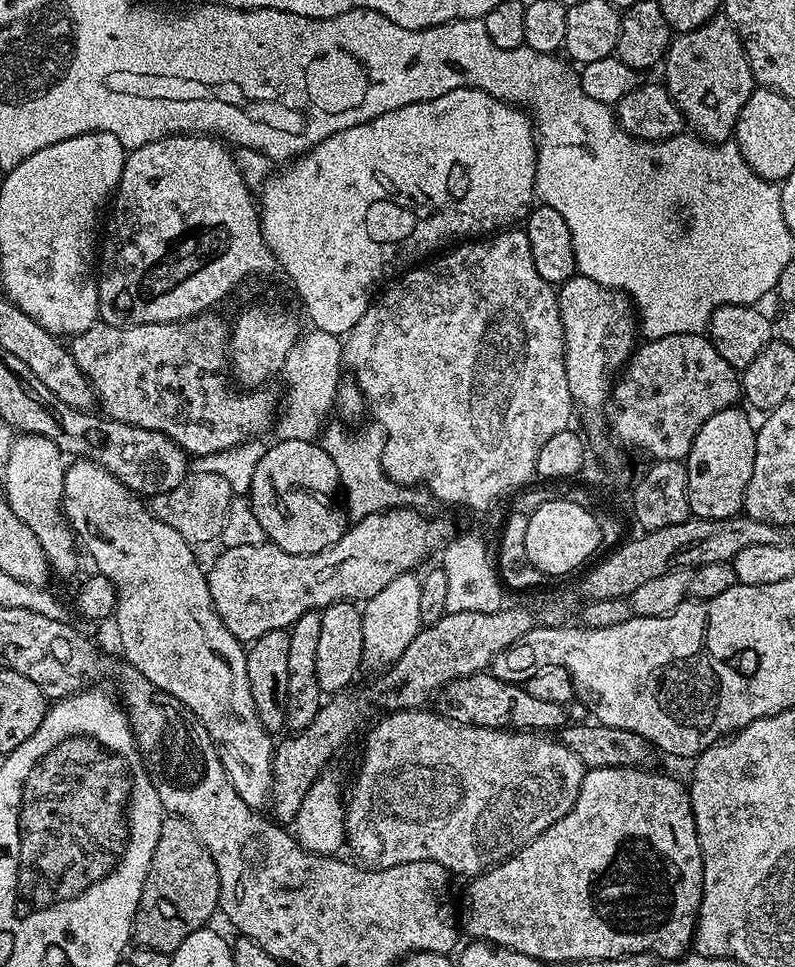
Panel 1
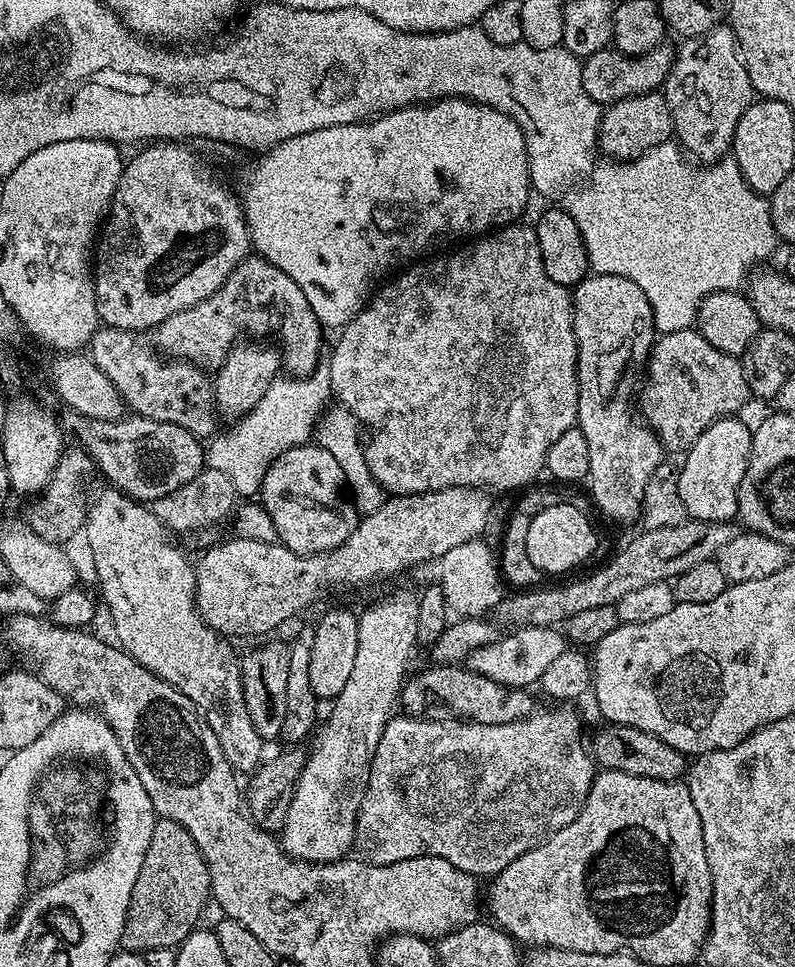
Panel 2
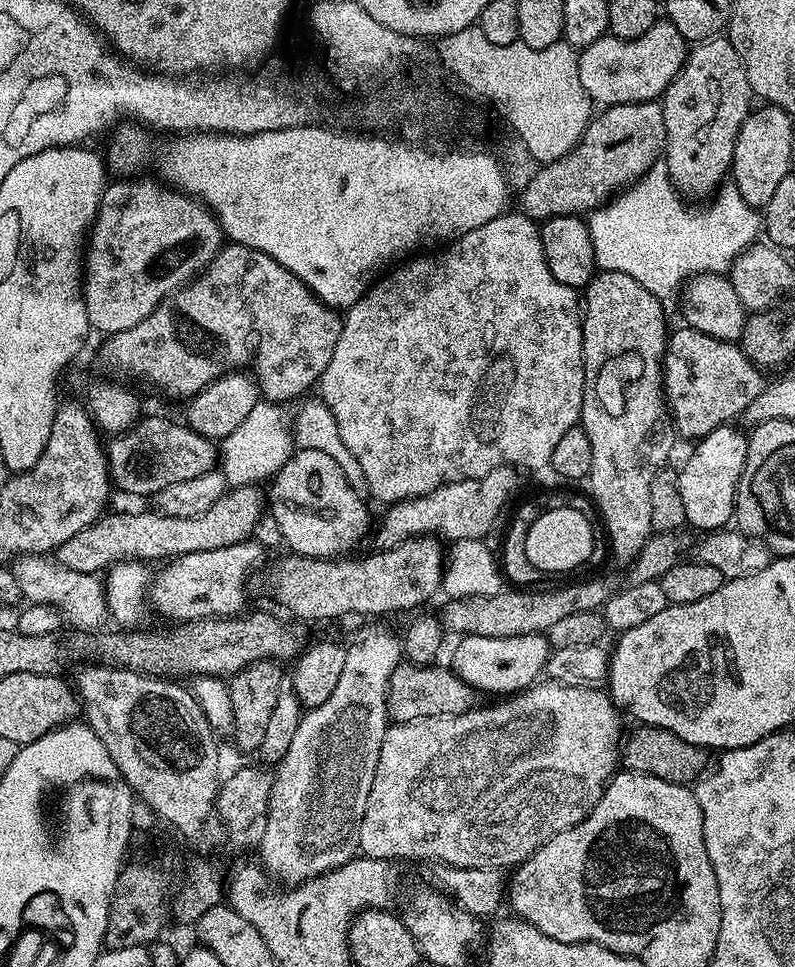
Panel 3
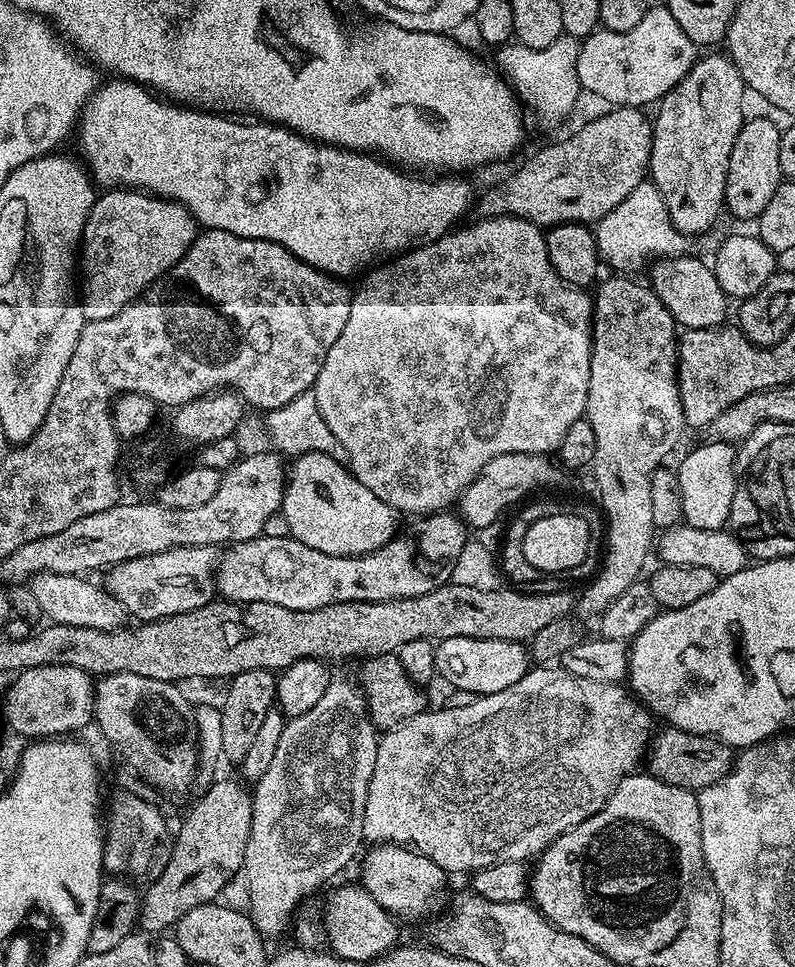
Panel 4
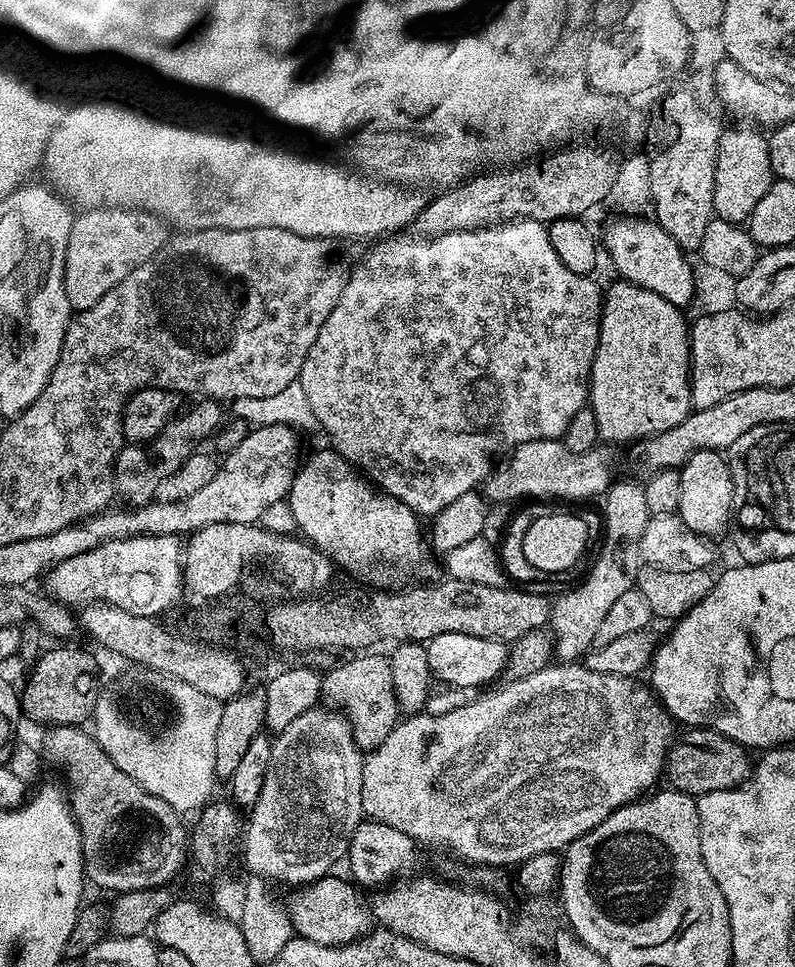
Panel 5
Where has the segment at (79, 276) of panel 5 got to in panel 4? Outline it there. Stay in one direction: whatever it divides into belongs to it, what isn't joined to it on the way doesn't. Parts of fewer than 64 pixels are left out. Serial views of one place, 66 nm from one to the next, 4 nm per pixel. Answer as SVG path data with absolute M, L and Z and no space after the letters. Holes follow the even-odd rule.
M115 188L101 191L92 203L80 239L78 272L81 277L84 275L85 294L92 299L94 307L108 308L109 313L121 312L127 304L143 297L157 281L172 271L197 235L196 221L180 204L139 190Z

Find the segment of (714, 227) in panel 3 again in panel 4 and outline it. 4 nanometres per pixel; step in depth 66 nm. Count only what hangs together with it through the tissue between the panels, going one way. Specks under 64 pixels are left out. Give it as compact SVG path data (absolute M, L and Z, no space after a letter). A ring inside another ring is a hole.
M639 184L618 207L598 221L594 228L596 245L600 259L612 270L620 270L623 264L636 268L643 260L653 258L675 258L685 251L685 237L679 232L668 217L668 207L655 184ZM651 256L656 256L652 257Z

